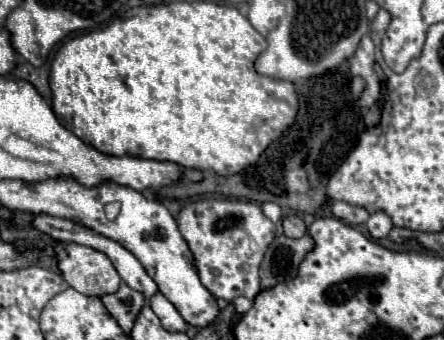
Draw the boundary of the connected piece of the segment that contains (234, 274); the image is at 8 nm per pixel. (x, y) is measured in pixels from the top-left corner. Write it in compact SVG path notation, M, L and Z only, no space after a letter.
M201 198L179 210L177 226L189 244L201 284L215 298L231 302L237 296L245 296L253 300L259 294L259 264L277 230L263 214L261 204L249 200Z

